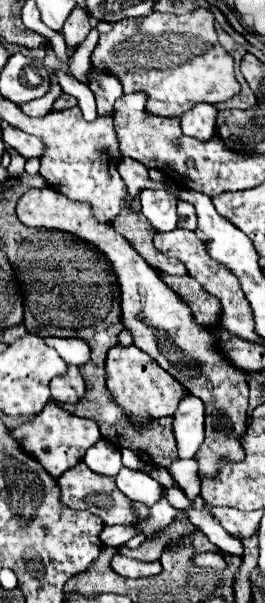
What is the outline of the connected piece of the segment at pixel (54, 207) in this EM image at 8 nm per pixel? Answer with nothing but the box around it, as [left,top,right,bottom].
[16,188,248,476]

